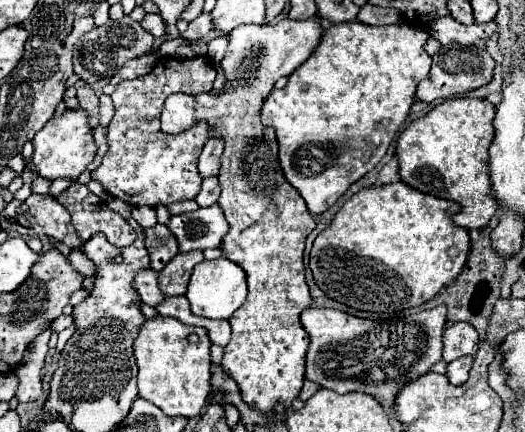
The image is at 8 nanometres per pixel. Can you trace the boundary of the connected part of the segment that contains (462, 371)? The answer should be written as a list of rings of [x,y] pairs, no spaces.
[[[461,356],[447,364],[447,378],[451,384],[463,384],[469,378],[469,370],[473,364],[473,356]]]

